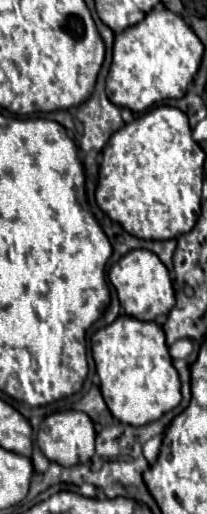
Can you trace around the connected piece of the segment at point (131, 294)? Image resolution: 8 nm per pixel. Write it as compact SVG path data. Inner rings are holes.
M150 250L128 252L116 264L112 264L108 278L118 292L124 312L136 320L142 320L142 322L156 320L158 316L168 314L174 306L174 288L172 288L170 274L166 266L160 262L160 258Z

